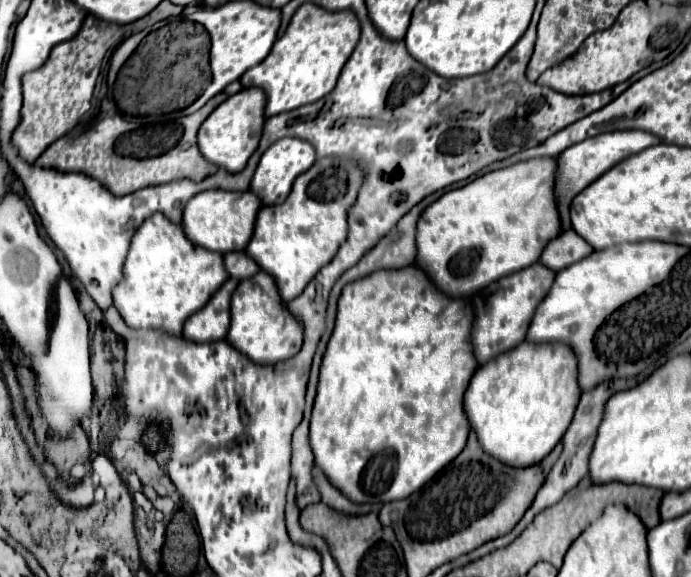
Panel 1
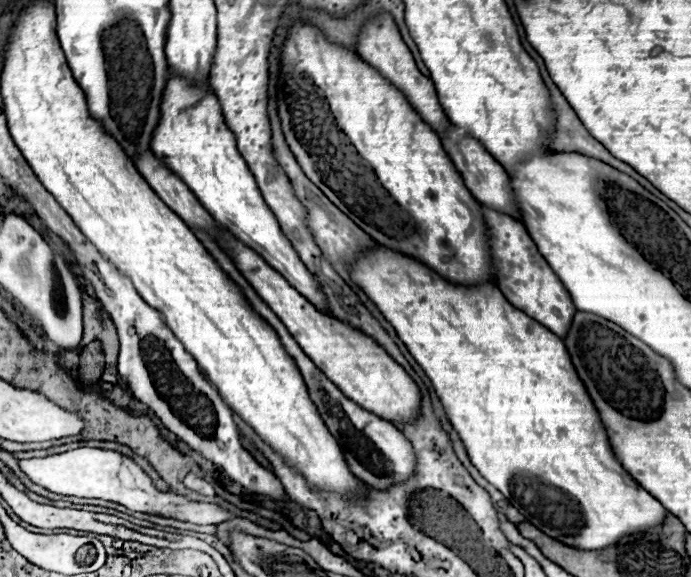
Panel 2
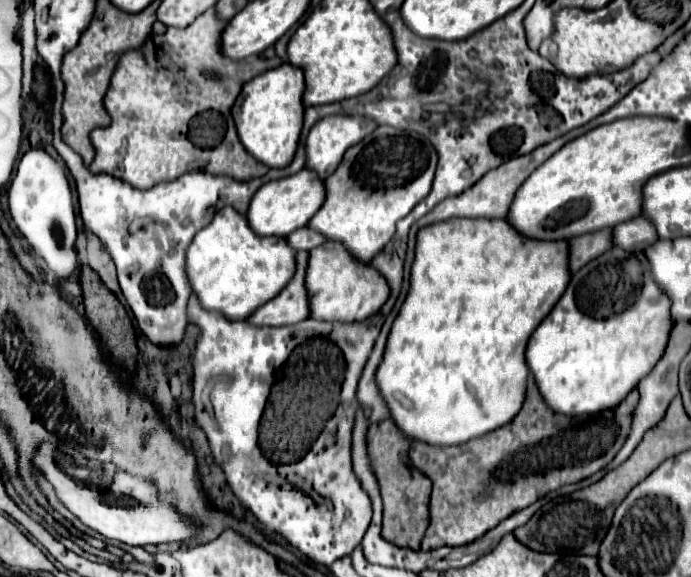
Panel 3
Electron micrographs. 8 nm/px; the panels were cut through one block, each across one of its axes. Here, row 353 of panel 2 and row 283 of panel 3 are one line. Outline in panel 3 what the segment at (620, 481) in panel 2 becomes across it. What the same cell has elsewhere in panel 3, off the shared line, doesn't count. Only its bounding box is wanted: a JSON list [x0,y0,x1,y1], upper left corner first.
[376,220,570,446]

